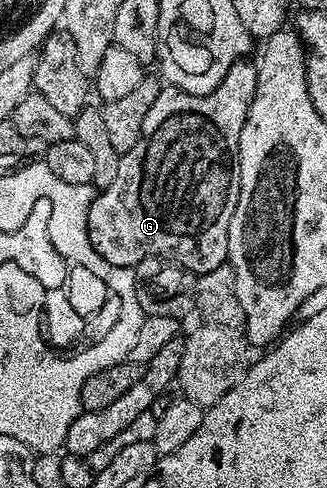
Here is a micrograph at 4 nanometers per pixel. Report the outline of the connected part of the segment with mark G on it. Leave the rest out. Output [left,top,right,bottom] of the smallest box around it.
[88,58,258,274]

